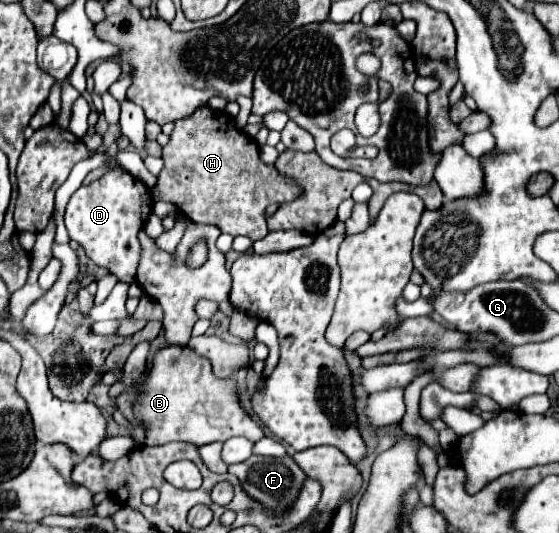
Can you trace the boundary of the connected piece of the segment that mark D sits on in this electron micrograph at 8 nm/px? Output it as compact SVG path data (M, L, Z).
M111 170L89 186L81 186L71 196L67 208L71 208L71 212L65 212L65 226L71 240L79 242L87 256L91 256L97 266L115 274L119 282L135 282L141 260L141 242L137 234L153 208L149 188L127 172Z

